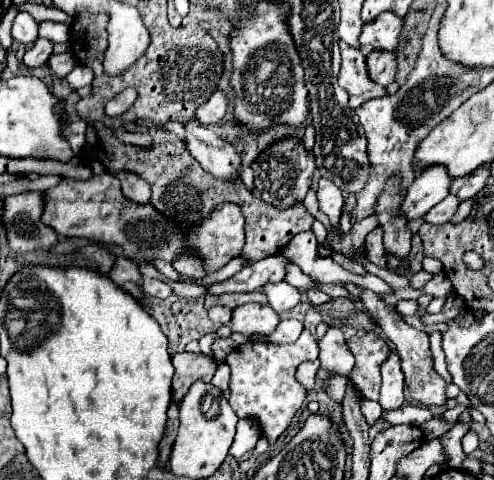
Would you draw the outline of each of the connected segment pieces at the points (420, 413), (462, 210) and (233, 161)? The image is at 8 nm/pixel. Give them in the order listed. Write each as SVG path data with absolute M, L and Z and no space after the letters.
M412 404L396 410L384 411L382 416L391 425L407 424L412 426L421 425L433 418L432 412L427 407L418 407Z
M469 199L469 201L463 201L459 207L457 207L457 211L455 211L455 215L449 219L449 223L461 223L467 215L469 215L469 211L471 211L471 205L473 205L473 201L475 199Z
M187 119L183 125L185 125L183 143L191 153L191 157L215 177L233 181L239 175L237 167L241 165L235 147L223 141L211 129L201 127L197 119Z

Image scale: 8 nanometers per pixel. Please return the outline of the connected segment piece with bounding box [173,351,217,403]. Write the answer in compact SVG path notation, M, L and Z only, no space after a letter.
M177 353L173 355L173 399L175 403L181 403L189 387L201 379L205 383L211 383L211 377L217 369L217 365L207 355L195 355L195 353Z

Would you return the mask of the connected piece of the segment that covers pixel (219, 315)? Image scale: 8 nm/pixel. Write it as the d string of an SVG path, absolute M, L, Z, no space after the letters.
M217 305L217 307L213 307L213 309L209 311L209 317L211 317L211 321L217 323L217 325L229 325L229 321L231 321L231 309Z

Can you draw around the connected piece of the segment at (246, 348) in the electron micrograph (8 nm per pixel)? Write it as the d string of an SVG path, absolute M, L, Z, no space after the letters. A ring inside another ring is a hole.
M305 329L297 343L277 345L267 341L251 341L233 350L225 363L231 370L229 405L239 415L239 419L253 419L263 437L267 437L269 445L277 441L277 437L289 427L297 411L301 409L307 391L295 379L295 369L303 361L317 359L319 347L315 337Z

